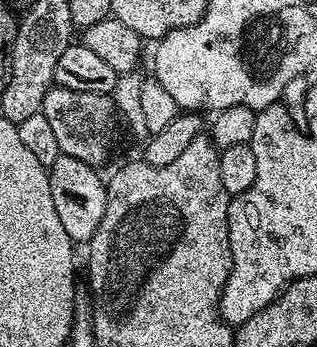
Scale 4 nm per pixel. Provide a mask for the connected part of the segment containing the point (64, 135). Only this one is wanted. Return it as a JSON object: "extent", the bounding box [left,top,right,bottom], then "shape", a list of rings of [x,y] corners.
{"extent":[40,86,115,166],"shape":[[[51,86],[43,98],[40,116],[51,126],[60,155],[79,158],[79,162],[94,166],[101,166],[108,158],[109,147],[113,144],[113,116],[115,118],[112,95]]]}

